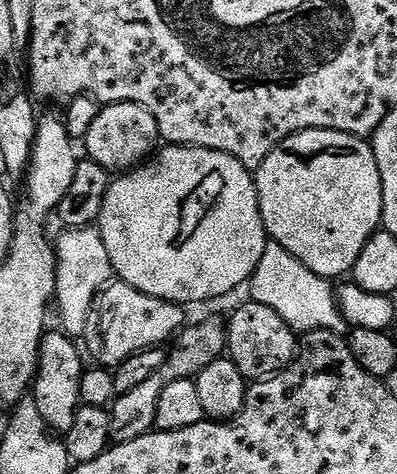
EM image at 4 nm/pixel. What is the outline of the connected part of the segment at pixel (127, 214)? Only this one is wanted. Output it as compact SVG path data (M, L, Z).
M167 145L162 149L163 152L160 150L158 154L148 158L142 165L120 174L105 193L105 205L101 205L97 226L105 241L105 249L109 249L111 270L122 282L133 285L133 289L137 289L141 293L149 293L149 297L164 299L170 303L180 305L207 303L210 299L231 295L242 283L244 286L250 280L261 261L261 253L265 253L269 242L269 236L267 230L263 228L263 218L259 212L259 198L252 172L232 155L226 155L220 151L210 151L204 147L177 147L174 145Z

